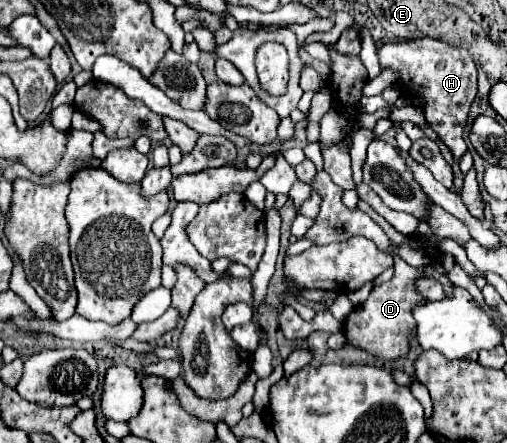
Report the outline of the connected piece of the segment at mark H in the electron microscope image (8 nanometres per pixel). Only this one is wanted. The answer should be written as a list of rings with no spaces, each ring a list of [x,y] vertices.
[[[421,37],[405,43],[385,43],[377,47],[381,69],[391,69],[399,73],[395,87],[399,87],[401,97],[417,99],[421,95],[421,107],[431,129],[441,137],[441,141],[453,151],[453,157],[461,161],[467,151],[463,141],[463,125],[471,101],[477,93],[477,69],[471,55],[465,49],[451,47],[439,39]]]

